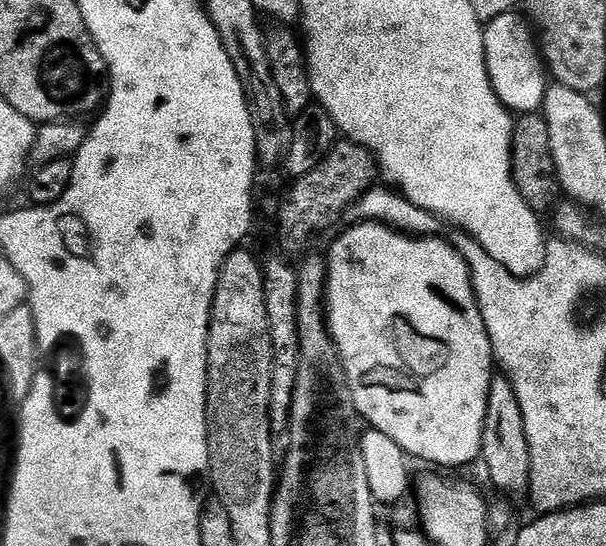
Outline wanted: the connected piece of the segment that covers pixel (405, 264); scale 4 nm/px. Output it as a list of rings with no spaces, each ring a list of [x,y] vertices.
[[[362,221],[352,226],[329,247],[326,252],[328,263],[328,288],[326,290],[326,312],[328,329],[332,332],[334,343],[340,352],[340,361],[344,365],[344,374],[354,399],[356,412],[371,428],[390,435],[398,447],[409,458],[429,461],[432,465],[445,465],[456,469],[459,465],[468,465],[477,460],[482,451],[482,431],[486,427],[486,407],[490,399],[490,383],[494,376],[494,358],[492,340],[486,331],[482,311],[476,302],[472,276],[462,259],[462,255],[452,246],[451,240],[440,235],[409,235],[379,221]]]

